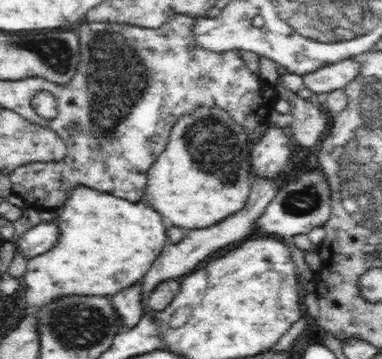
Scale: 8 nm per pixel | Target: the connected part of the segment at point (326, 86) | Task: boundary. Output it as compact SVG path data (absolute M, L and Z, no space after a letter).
M357 58L342 60L337 64L325 65L316 72L302 75L304 84L313 93L331 93L344 87L357 77L361 62Z

